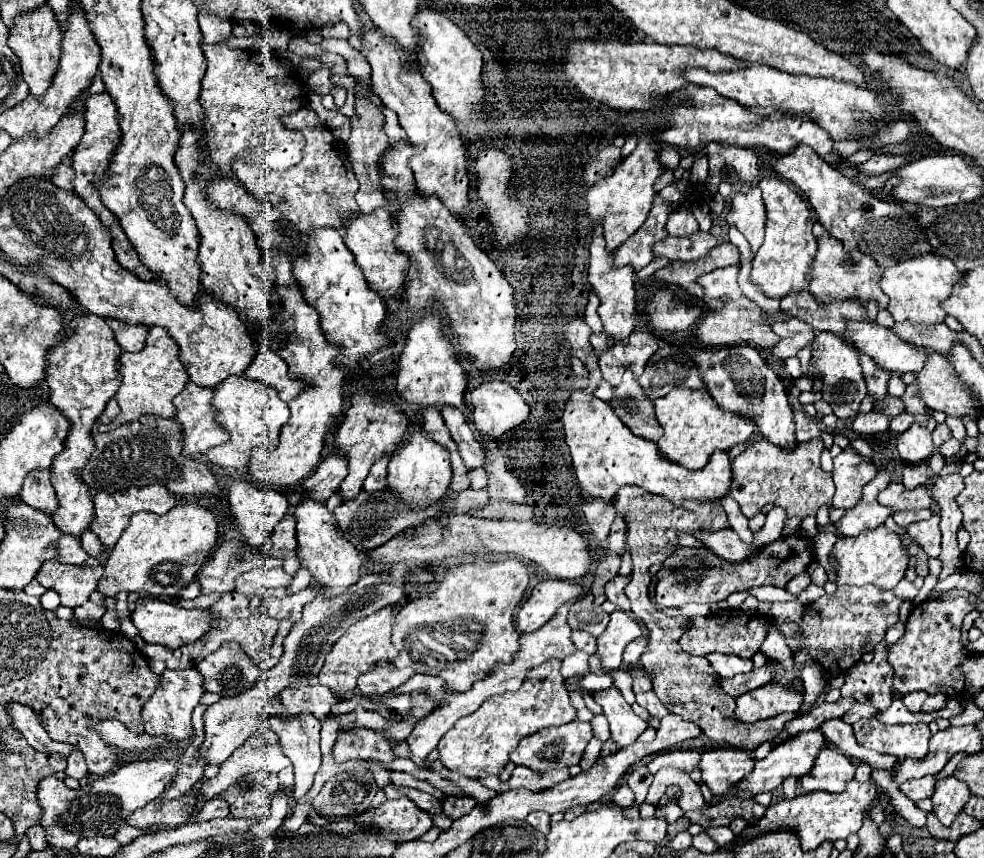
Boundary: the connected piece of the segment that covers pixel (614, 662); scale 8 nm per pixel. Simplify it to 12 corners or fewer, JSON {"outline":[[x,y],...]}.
{"outline":[[615,610],[605,632],[597,636],[601,670],[617,670],[625,646],[641,626]]}

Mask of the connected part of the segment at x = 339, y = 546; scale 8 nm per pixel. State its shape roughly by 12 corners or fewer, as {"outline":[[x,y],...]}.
{"outline":[[301,498],[297,558],[327,598],[361,578],[361,554],[325,504]]}

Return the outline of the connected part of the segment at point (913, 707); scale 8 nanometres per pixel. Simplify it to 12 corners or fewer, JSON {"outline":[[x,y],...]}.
{"outline":[[925,692],[903,696],[903,704],[909,712],[919,712]]}

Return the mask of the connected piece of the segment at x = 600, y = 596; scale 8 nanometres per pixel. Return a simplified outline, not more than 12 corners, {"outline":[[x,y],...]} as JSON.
{"outline":[[605,556],[597,562],[591,586],[595,604],[605,602],[603,588],[617,576],[619,556]]}

